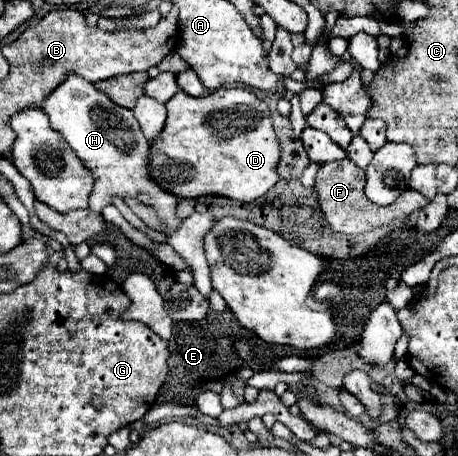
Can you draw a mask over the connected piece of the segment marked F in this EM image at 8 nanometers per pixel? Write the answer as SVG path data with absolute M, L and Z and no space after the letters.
M342 159L342 161L332 161L332 163L322 163L318 177L316 177L316 193L318 193L318 203L320 209L328 221L328 225L332 227L332 231L338 233L366 233L372 231L384 223L390 223L398 217L408 217L412 211L422 209L428 205L428 201L418 195L418 191L406 189L392 205L388 207L380 207L376 203L372 203L366 195L364 195L364 169L360 169L358 165L354 165L350 159Z

